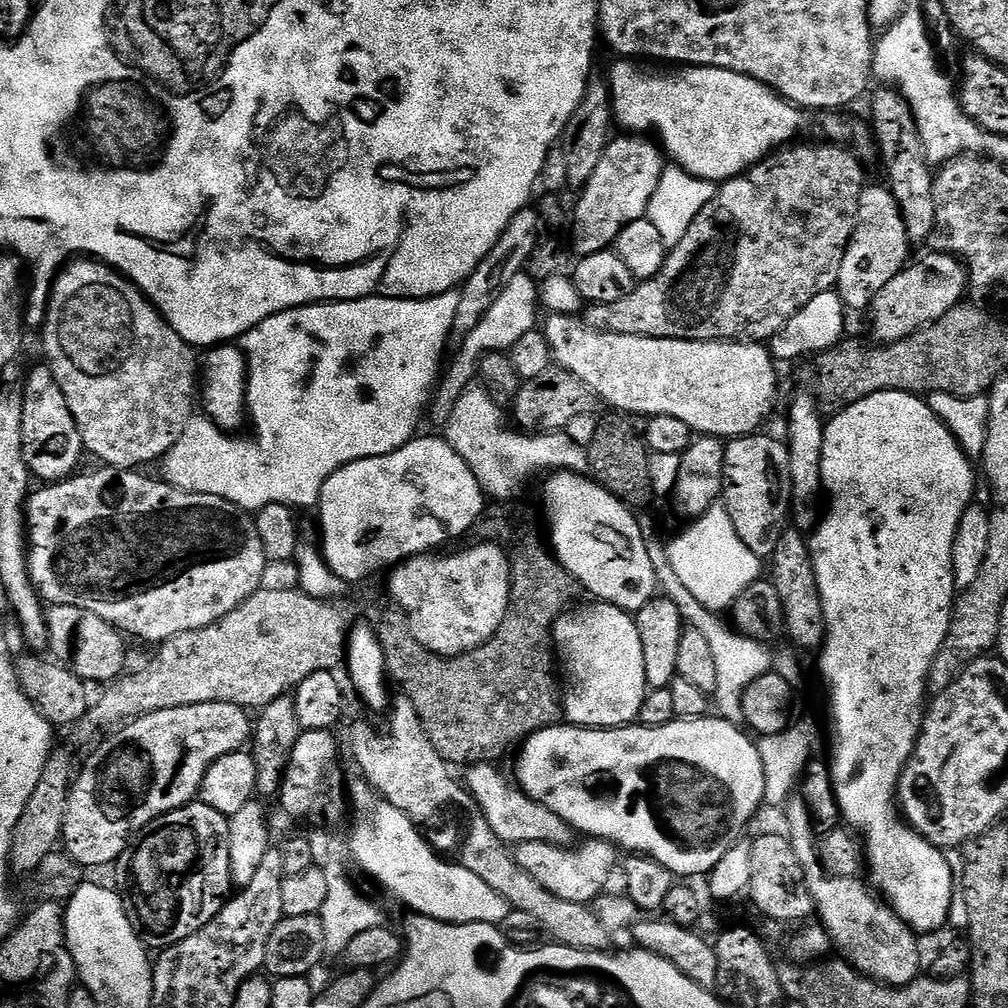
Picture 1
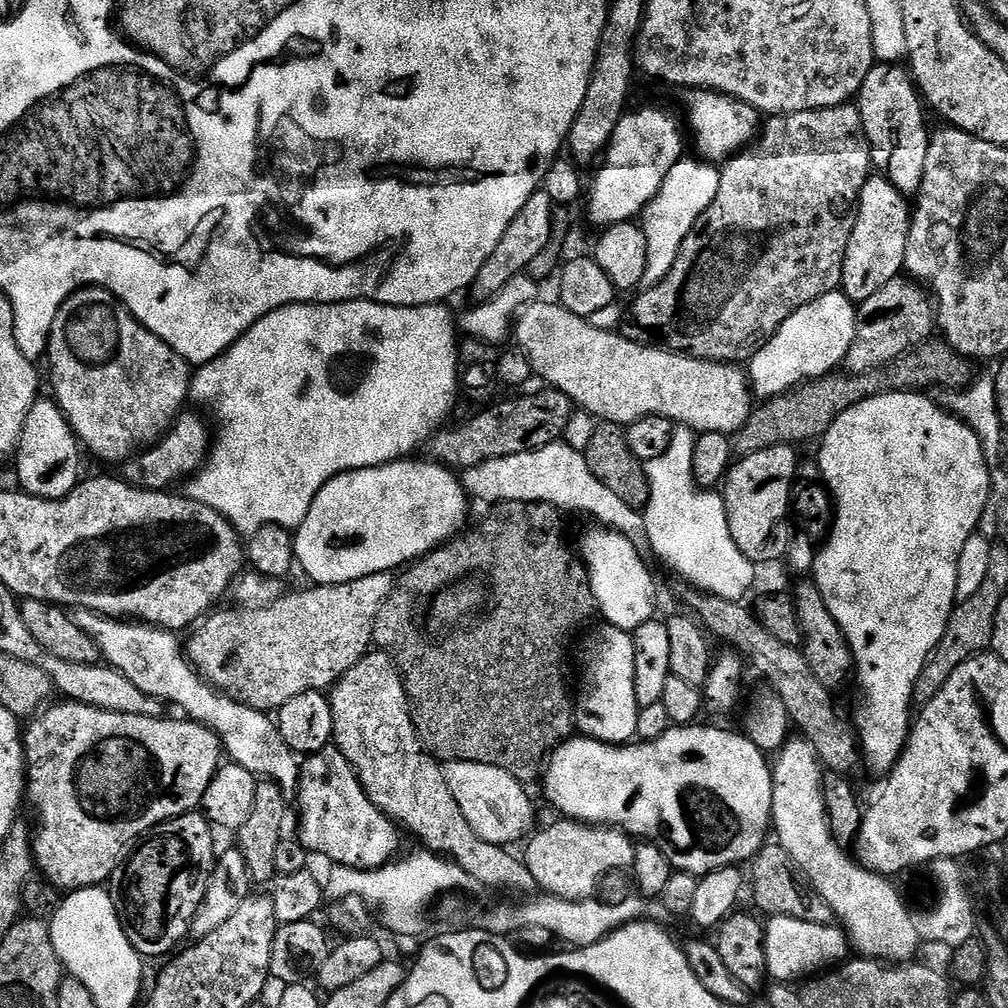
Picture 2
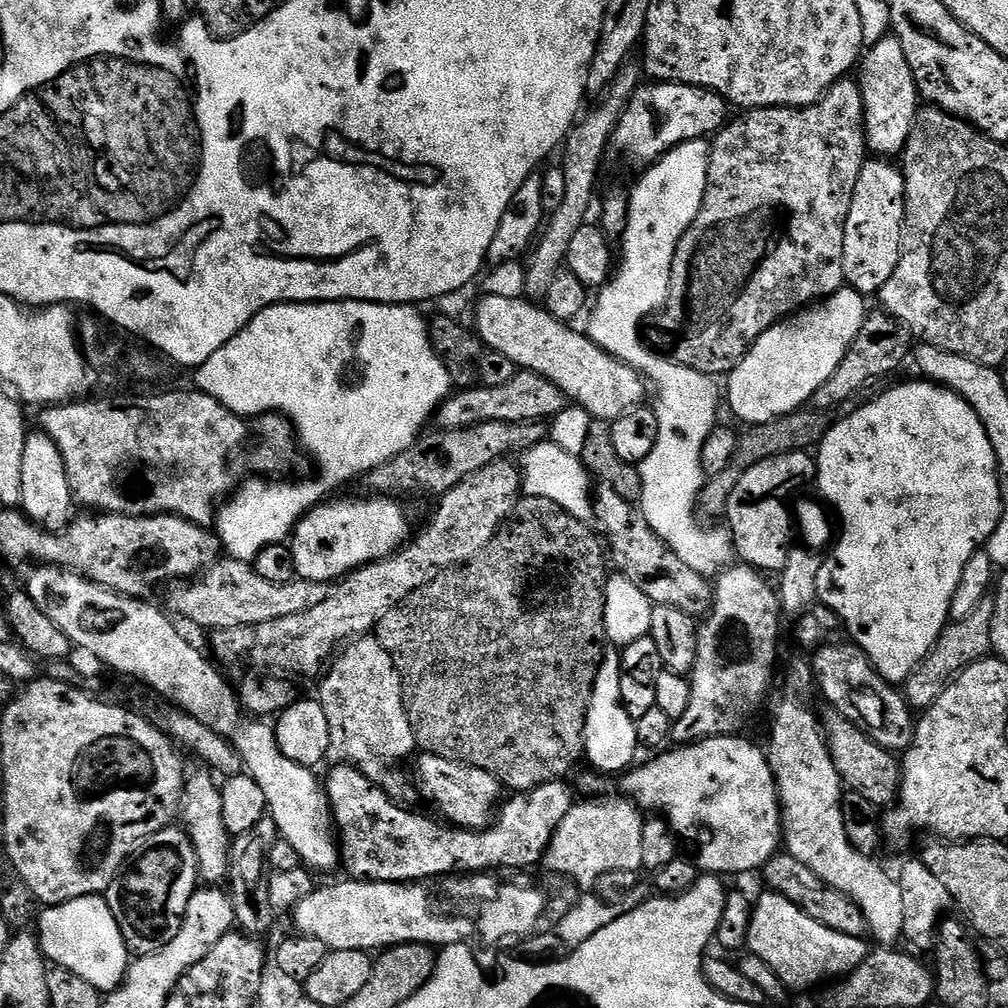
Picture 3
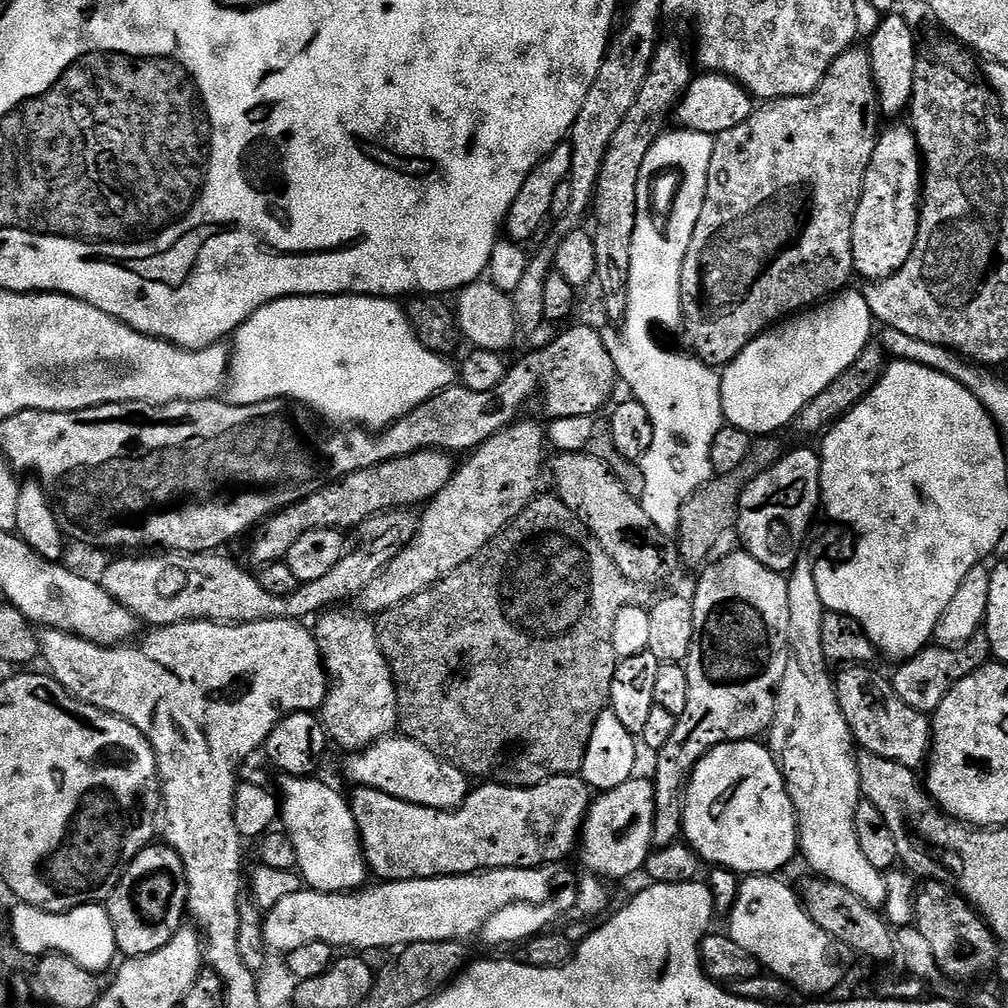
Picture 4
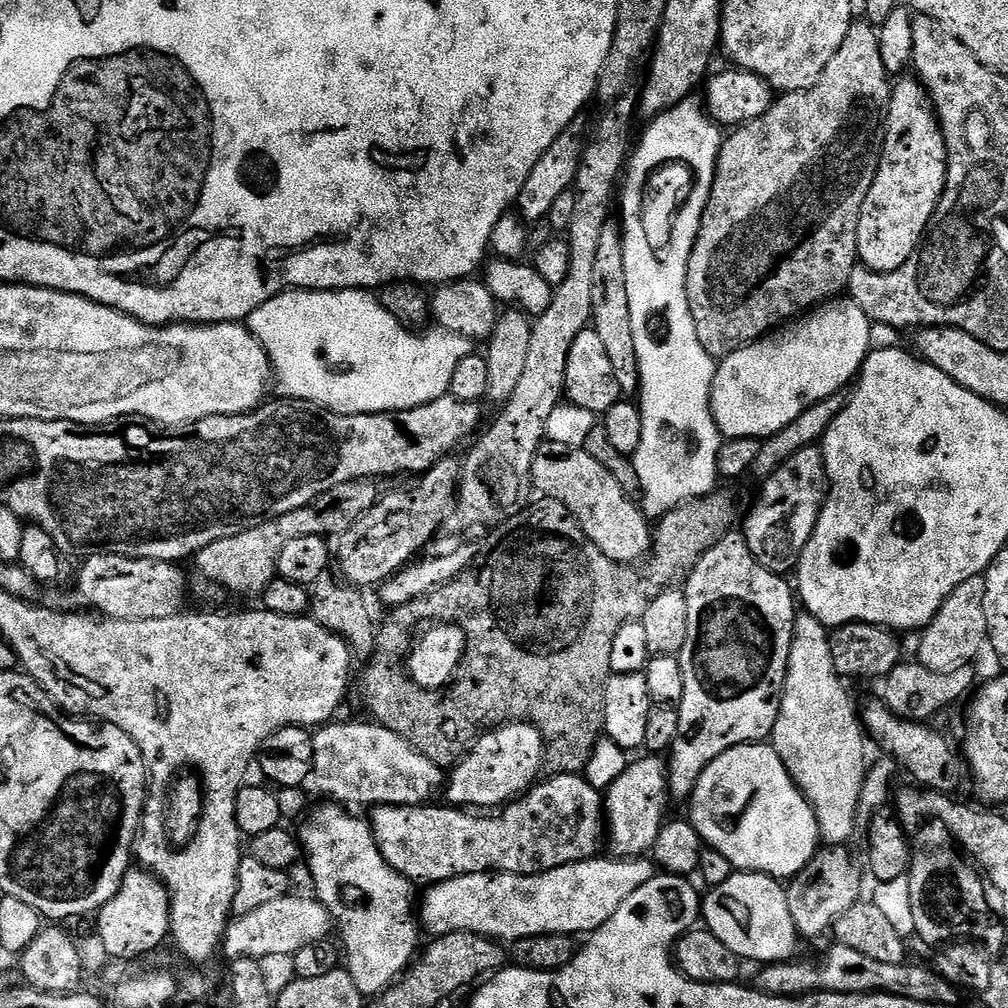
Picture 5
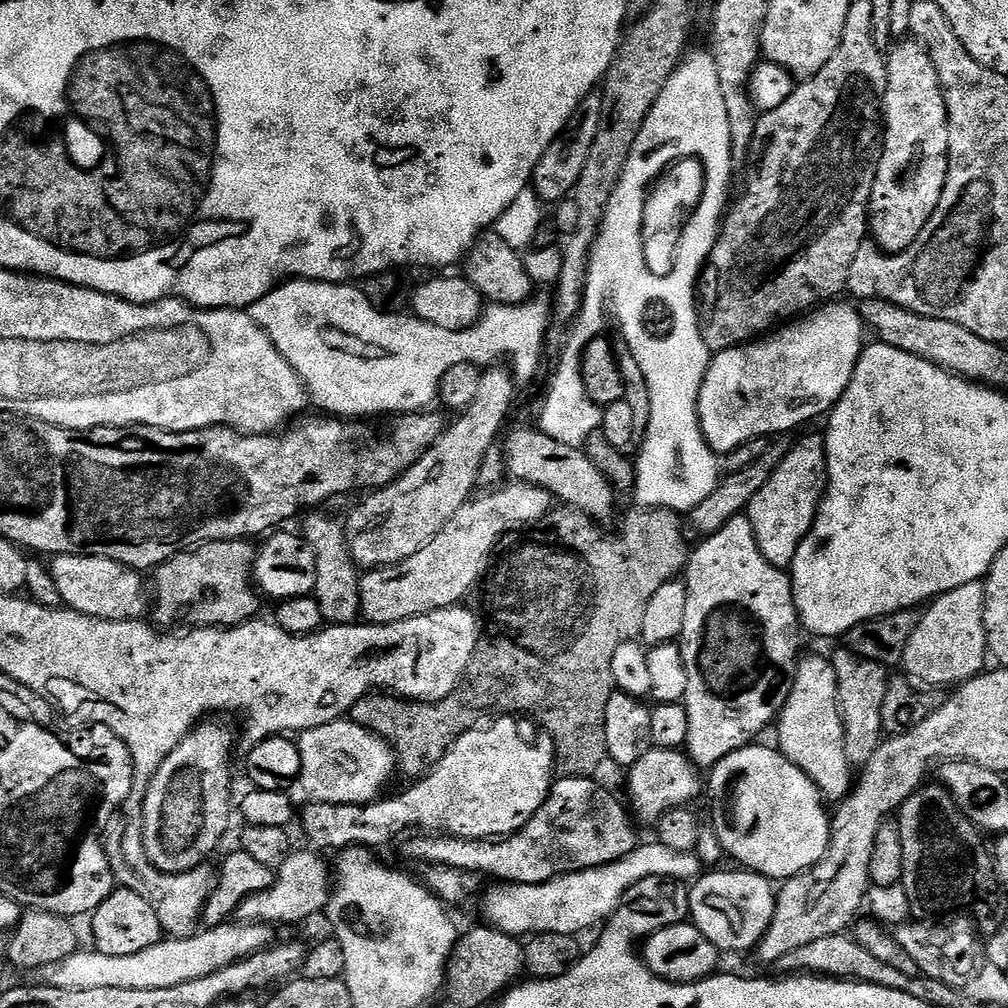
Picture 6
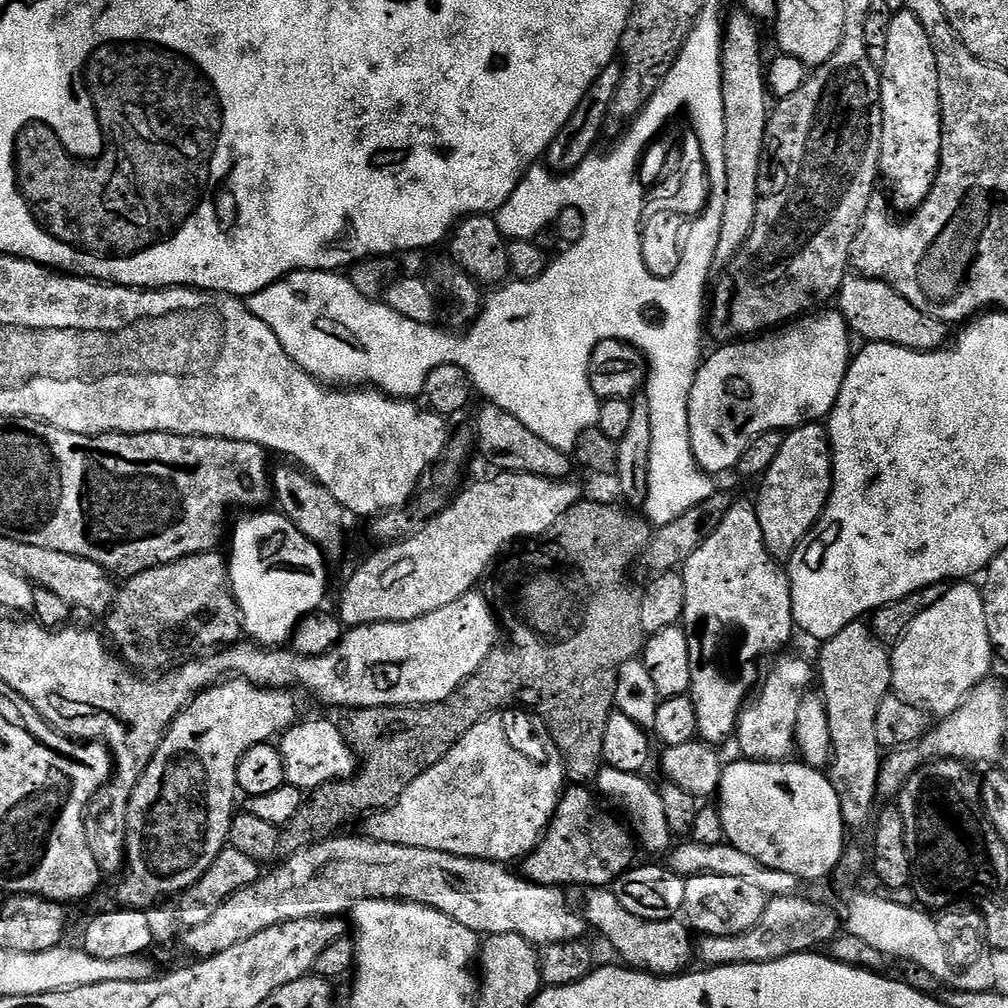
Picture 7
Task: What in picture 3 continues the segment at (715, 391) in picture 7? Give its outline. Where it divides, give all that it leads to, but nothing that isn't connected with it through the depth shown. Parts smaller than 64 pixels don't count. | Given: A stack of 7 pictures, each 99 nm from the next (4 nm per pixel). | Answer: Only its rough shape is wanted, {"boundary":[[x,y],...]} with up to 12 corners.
{"boundary":[[847,286],[781,320],[727,377],[744,426],[803,409],[858,338]]}

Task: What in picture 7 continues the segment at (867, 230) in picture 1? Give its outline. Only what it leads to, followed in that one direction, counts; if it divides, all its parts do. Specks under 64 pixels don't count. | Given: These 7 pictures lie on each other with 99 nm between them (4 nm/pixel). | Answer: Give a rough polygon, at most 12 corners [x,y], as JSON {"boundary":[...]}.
{"boundary":[[907,10],[878,71],[880,180],[911,214],[936,181],[934,46]]}

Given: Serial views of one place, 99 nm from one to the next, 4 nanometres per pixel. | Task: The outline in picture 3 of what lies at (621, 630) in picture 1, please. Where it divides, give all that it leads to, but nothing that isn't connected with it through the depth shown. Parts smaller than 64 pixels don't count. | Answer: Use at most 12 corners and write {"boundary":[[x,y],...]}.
{"boundary":[[605,651],[586,714],[584,754],[623,773],[638,753],[622,702],[620,652]]}

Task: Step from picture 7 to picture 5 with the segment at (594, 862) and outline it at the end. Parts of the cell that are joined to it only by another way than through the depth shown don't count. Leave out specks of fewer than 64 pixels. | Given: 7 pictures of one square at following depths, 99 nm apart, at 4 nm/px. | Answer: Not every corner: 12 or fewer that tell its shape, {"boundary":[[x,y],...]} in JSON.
{"boundary":[[552,774],[491,814],[377,804],[382,858],[424,886],[593,859],[601,789]]}

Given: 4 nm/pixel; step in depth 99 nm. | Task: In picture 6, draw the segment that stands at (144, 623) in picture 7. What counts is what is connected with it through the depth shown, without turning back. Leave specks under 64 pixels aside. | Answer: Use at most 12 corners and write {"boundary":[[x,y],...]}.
{"boundary":[[215,540],[159,564],[155,623],[232,628],[262,601],[257,545]]}

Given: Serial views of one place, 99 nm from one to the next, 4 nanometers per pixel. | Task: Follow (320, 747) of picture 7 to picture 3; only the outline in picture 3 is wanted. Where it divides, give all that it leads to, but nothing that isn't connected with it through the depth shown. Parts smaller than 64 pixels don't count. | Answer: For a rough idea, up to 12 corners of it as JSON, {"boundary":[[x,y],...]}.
{"boundary":[[427,754],[419,791],[449,825],[483,830],[502,785],[486,770]]}

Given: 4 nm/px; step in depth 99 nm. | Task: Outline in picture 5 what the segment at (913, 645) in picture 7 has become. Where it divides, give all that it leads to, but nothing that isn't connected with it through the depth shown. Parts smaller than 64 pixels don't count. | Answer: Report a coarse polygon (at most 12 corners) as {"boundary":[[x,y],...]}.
{"boundary":[[962,582],[923,629],[919,663],[953,672],[986,648],[986,582]]}

